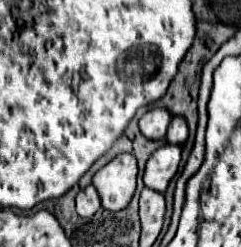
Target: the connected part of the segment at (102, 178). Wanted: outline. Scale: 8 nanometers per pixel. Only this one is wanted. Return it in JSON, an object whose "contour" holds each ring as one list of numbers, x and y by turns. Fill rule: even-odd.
{"contour":[[128,152,118,154,104,168,100,168,94,174,92,184,98,188,102,208,122,210,124,206,128,206,136,190,136,174,138,174,136,158]]}

